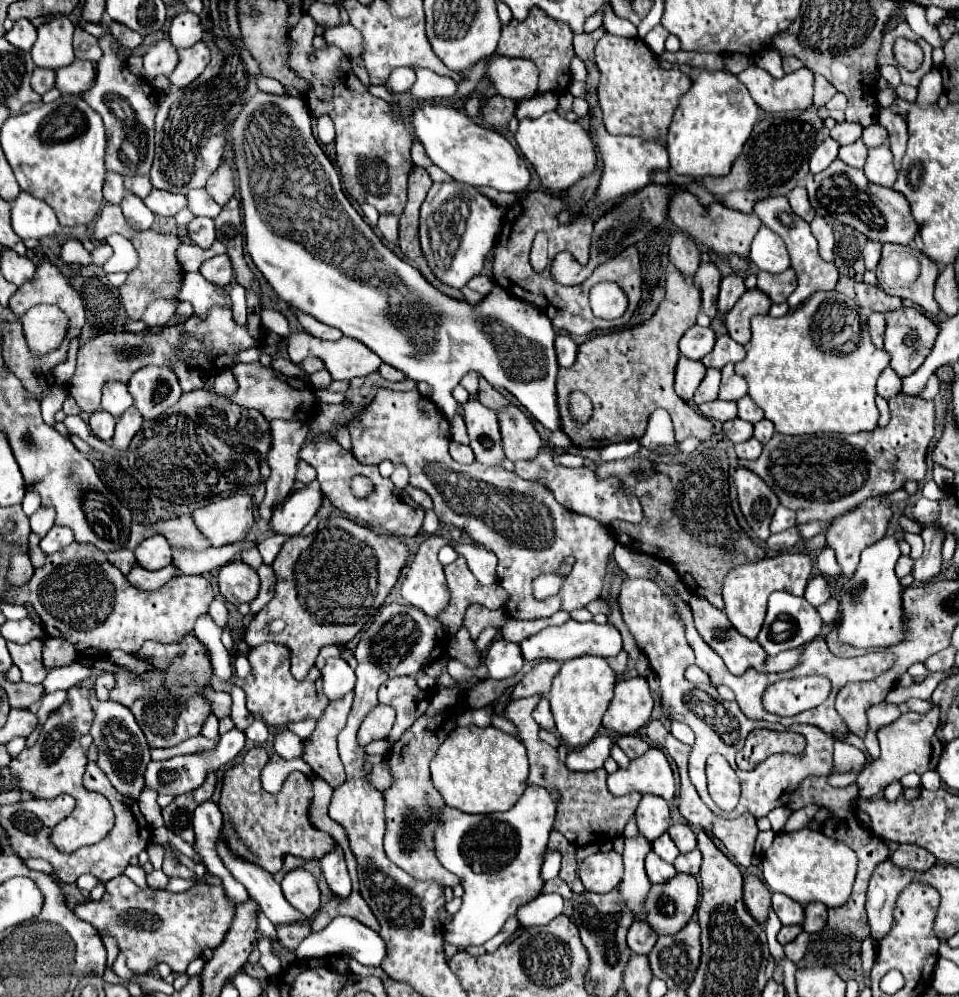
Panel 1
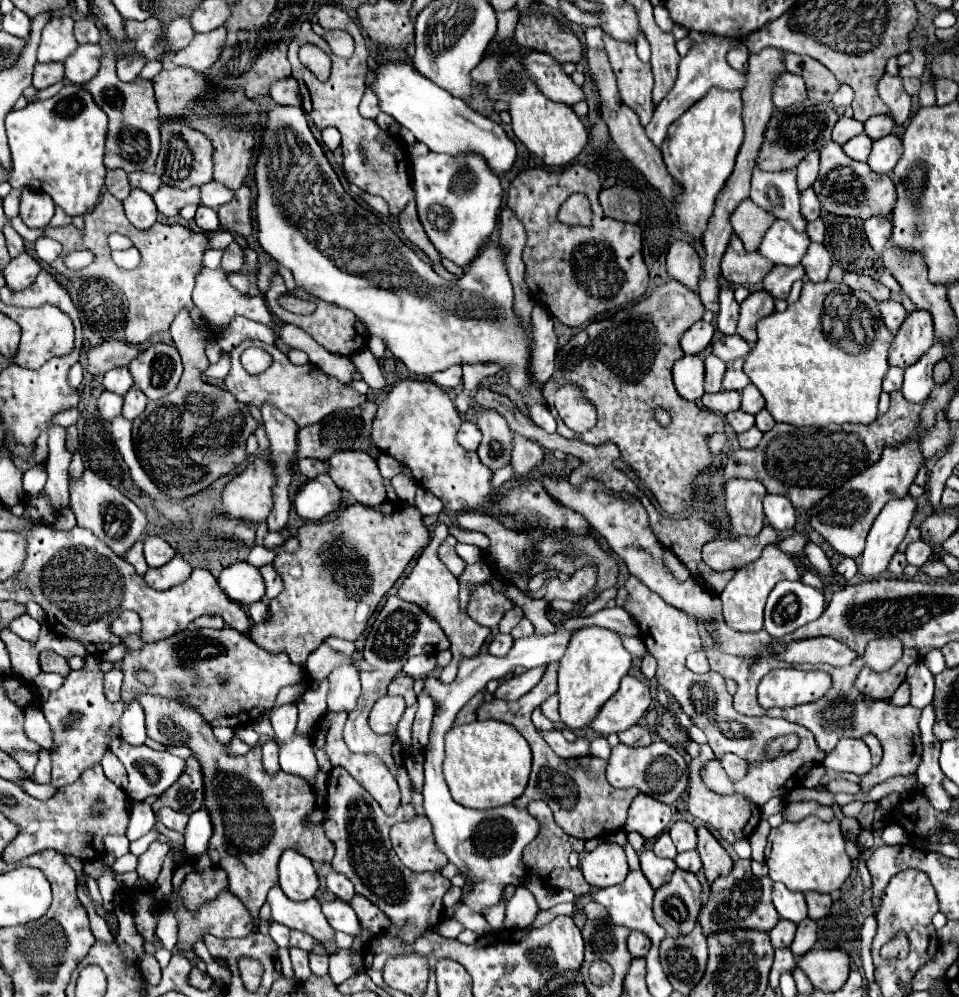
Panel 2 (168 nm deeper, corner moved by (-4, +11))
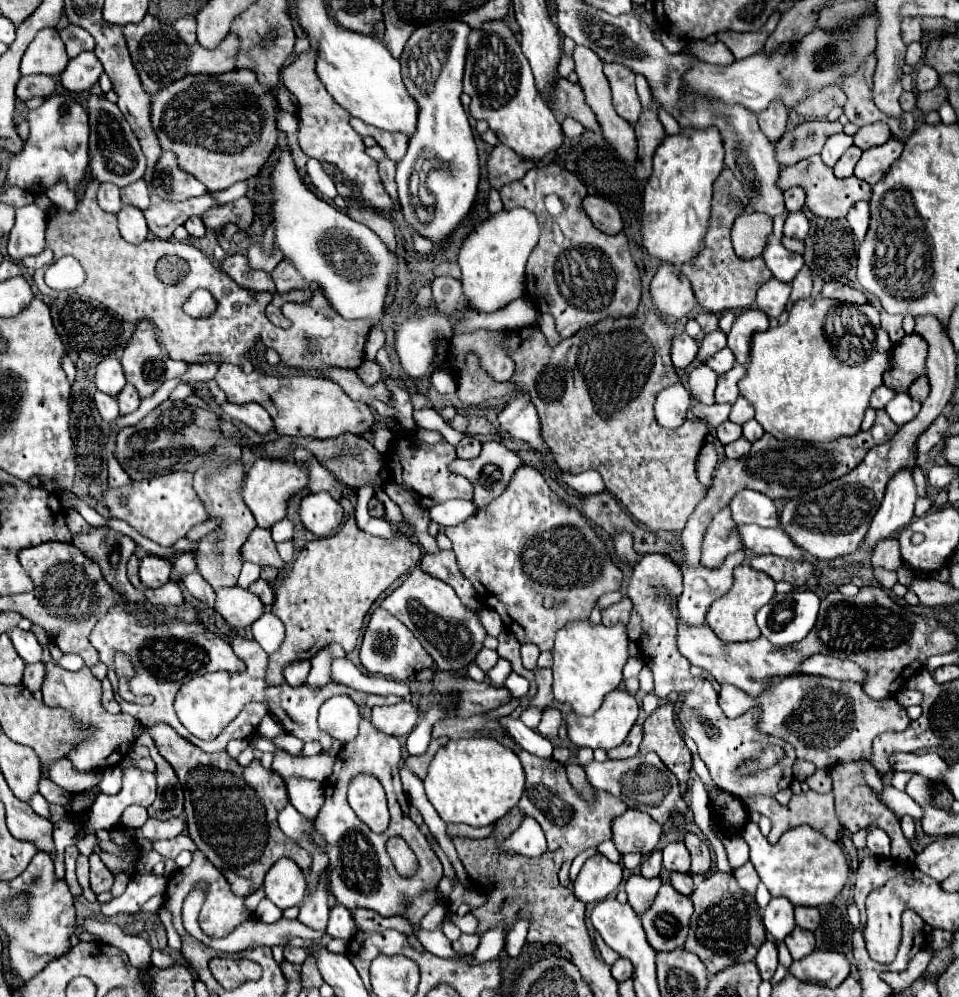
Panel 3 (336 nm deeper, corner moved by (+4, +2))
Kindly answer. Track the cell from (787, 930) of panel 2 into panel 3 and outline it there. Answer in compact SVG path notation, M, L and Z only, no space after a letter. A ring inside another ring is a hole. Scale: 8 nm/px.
M766 941L758 955L756 955L756 965L758 965L758 971L760 971L760 977L764 981L770 981L774 971L776 971L776 965L778 965L778 951L776 951L776 945L772 941Z

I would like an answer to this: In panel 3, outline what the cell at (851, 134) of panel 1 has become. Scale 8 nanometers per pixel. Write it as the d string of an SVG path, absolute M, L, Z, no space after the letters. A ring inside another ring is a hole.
M846 133L832 135L832 137L826 141L826 145L824 145L822 153L820 153L824 165L834 167L834 165L838 163L838 159L842 157L842 153L844 153L850 145L852 145L852 137L850 137L850 135L846 135Z

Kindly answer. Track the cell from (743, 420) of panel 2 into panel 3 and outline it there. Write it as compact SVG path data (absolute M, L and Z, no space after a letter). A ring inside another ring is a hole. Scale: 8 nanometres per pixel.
M724 421L722 425L716 427L716 437L718 437L718 441L722 445L728 445L728 443L732 443L732 441L742 437L742 427L732 423L732 421Z

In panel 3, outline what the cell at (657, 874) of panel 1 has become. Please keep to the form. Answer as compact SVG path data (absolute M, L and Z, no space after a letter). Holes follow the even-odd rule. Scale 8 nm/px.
M632 875L626 881L626 895L628 895L628 903L634 909L636 915L642 915L654 901L658 887L662 885L660 877L656 879L646 879L642 875Z

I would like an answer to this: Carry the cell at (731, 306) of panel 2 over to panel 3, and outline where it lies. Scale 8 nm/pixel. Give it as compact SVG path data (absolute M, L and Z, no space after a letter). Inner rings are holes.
M720 329L712 331L710 335L704 337L704 341L702 341L700 349L698 349L698 355L696 355L698 363L706 363L714 353L718 353L724 347L726 347L726 335Z

